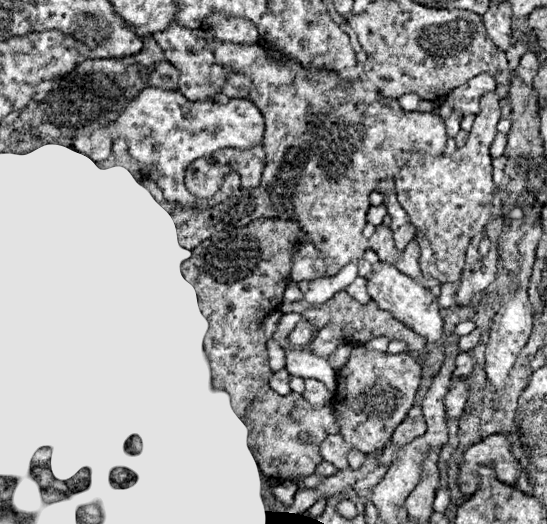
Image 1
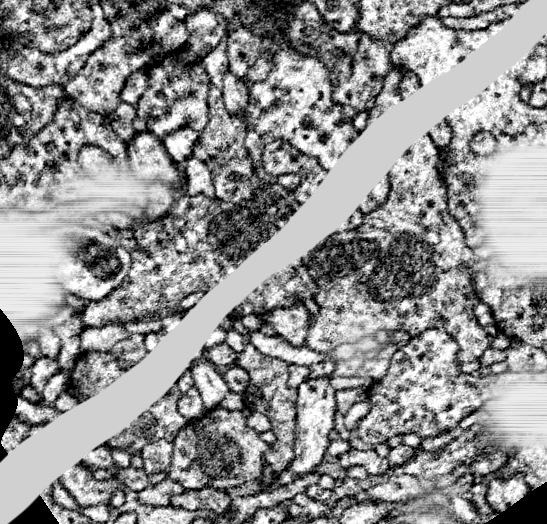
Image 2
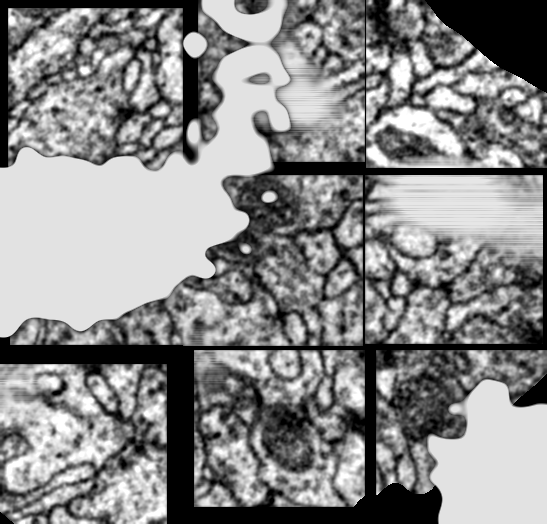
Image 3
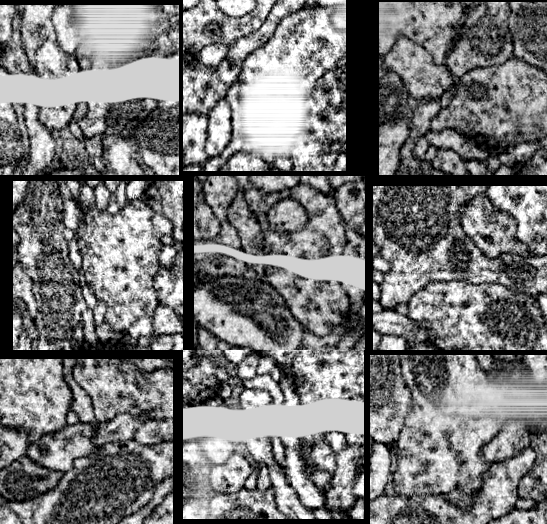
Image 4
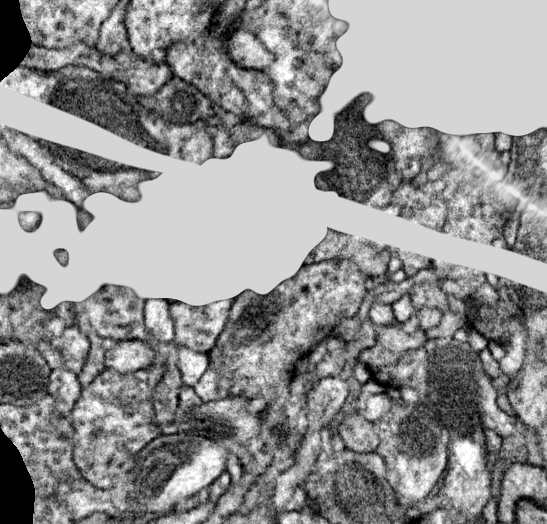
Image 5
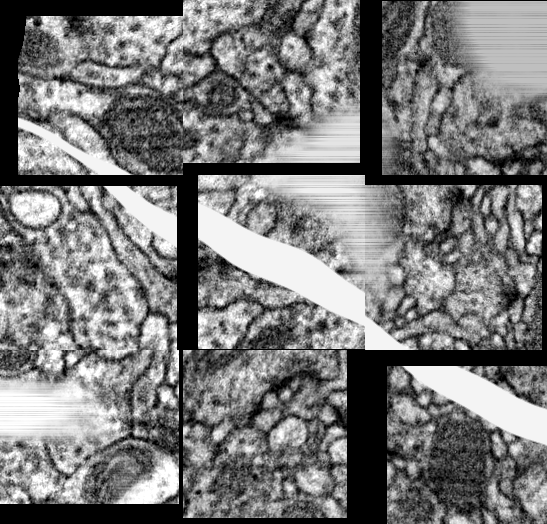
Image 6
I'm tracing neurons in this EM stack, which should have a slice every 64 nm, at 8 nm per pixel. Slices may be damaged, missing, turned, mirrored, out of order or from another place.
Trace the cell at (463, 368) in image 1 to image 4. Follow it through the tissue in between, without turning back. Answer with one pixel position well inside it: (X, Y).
(41, 249)

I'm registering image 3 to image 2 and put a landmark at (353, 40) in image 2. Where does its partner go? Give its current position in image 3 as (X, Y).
(203, 403)

